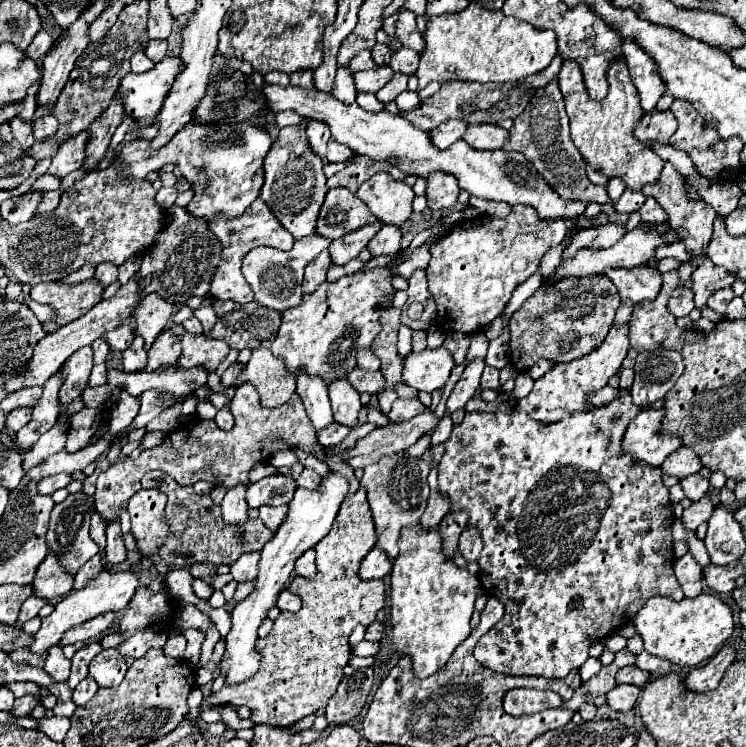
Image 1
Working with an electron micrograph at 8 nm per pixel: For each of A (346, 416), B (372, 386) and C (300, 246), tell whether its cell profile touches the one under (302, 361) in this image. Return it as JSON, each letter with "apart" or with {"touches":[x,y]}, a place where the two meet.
{"A":{"touches":[337,380]},"B":{"touches":[351,372]},"C":{"touches":[294,306]}}

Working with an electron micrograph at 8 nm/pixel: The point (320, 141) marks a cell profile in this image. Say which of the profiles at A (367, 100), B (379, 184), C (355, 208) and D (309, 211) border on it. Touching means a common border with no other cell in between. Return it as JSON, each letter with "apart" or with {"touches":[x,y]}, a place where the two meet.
{"A":"apart","B":"apart","C":"apart","D":{"touches":[308,143]}}

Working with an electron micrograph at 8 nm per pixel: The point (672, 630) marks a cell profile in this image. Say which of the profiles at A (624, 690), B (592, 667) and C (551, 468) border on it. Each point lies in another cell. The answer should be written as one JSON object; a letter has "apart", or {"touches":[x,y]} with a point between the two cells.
{"A":"apart","B":"apart","C":{"touches":[651,598]}}

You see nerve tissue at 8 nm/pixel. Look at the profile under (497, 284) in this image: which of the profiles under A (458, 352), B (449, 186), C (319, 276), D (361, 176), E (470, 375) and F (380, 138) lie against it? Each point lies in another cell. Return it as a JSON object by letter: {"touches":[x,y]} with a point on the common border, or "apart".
{"A":{"touches":[459,331]},"B":"apart","C":"apart","D":"apart","E":"apart","F":{"touches":[538,214]}}

